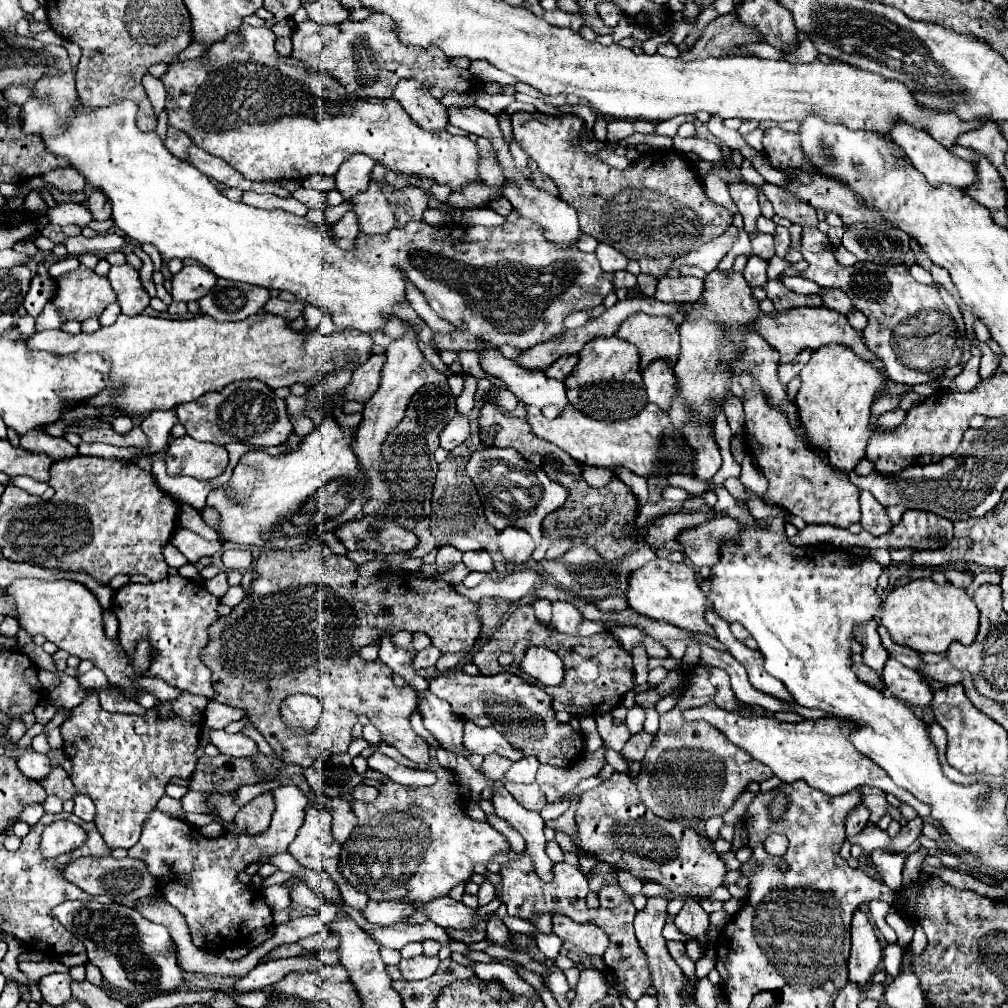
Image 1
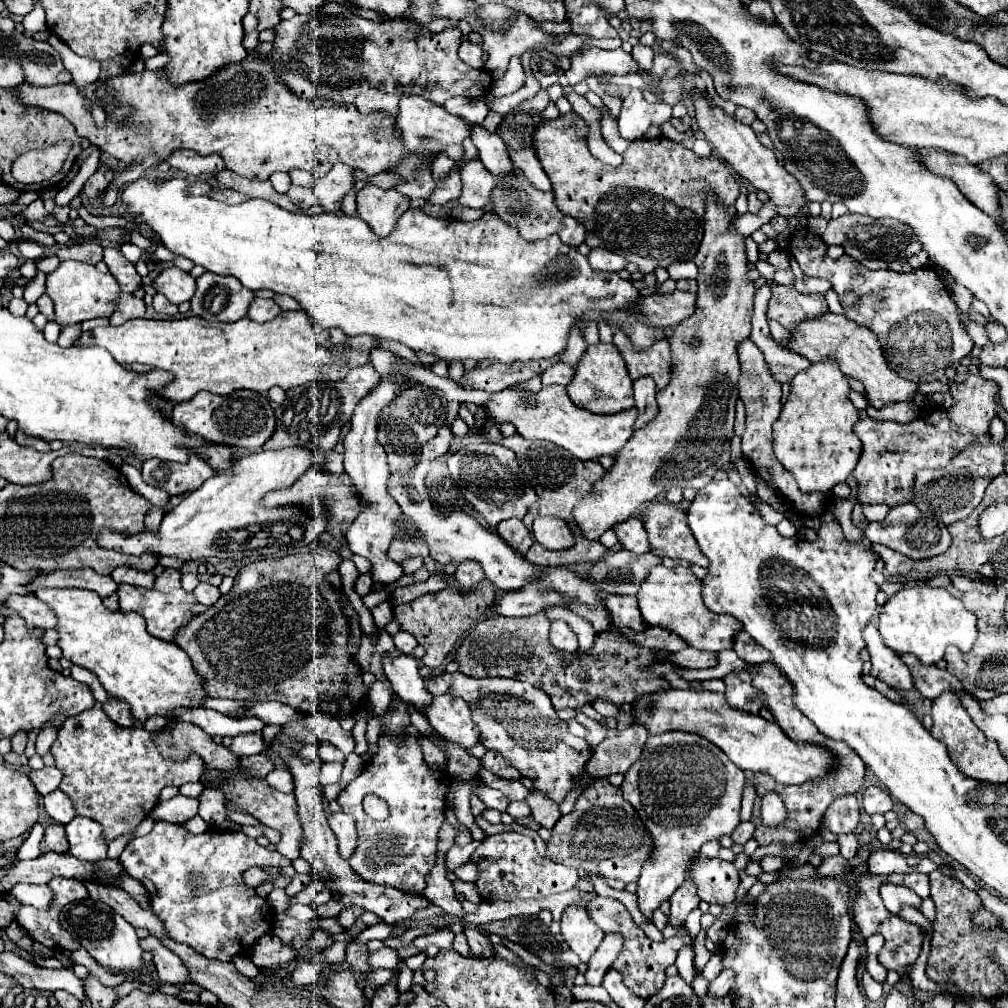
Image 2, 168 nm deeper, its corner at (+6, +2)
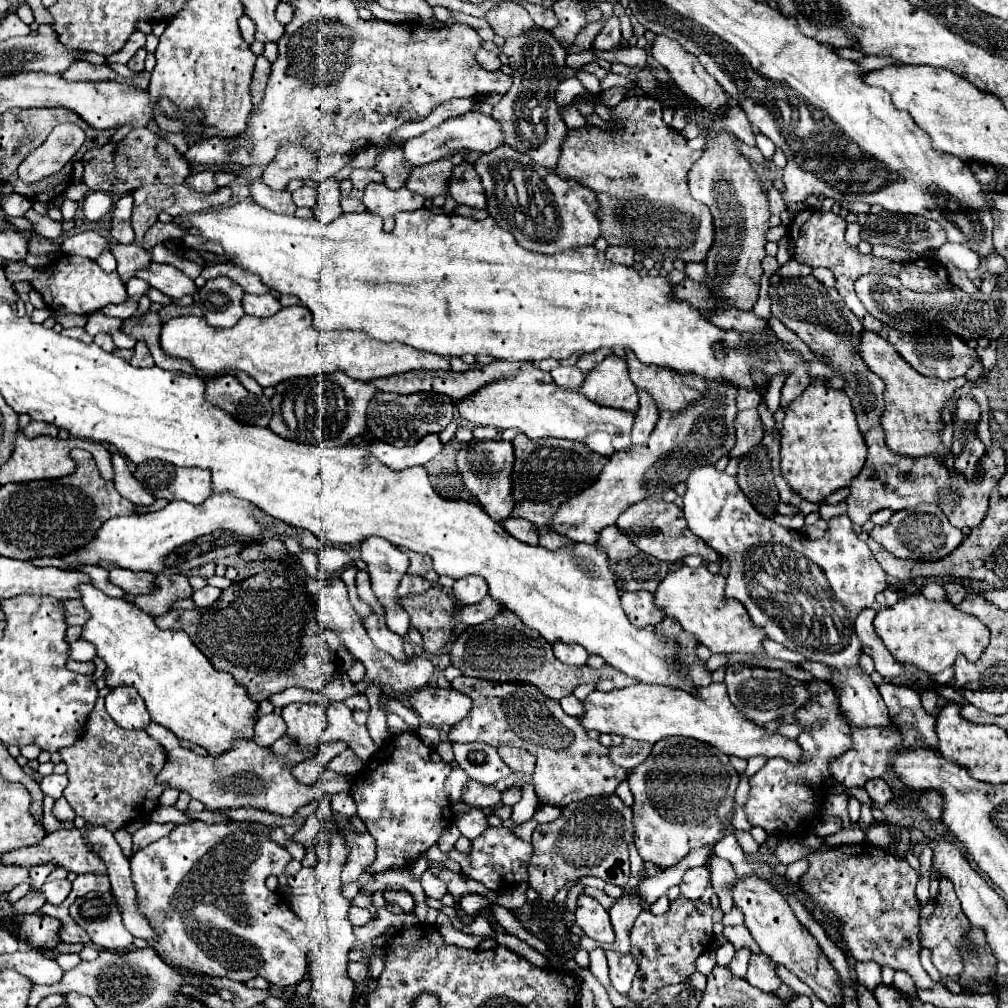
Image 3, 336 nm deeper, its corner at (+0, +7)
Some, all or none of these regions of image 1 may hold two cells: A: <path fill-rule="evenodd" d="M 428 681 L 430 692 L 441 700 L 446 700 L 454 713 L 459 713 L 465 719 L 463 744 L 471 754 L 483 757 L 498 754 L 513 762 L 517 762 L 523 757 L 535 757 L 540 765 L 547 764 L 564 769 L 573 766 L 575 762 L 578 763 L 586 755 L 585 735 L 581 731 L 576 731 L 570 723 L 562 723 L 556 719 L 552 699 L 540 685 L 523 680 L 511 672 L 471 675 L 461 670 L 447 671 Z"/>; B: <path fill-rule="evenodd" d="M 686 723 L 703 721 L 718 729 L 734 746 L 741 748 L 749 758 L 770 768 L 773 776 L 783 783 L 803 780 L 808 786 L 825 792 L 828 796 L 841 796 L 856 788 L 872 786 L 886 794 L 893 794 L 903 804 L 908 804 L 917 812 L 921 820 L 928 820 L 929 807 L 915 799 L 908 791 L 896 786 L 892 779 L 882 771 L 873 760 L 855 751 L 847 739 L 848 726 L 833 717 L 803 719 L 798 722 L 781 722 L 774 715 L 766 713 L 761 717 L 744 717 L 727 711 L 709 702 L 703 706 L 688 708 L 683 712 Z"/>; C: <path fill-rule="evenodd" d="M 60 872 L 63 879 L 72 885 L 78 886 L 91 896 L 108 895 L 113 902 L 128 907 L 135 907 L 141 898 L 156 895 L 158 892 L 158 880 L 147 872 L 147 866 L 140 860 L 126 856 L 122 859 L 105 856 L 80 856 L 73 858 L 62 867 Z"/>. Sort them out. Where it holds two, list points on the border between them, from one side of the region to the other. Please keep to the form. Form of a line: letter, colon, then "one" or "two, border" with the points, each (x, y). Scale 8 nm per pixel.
A: two, border (465, 719), (480, 726), (494, 727), (523, 756)
B: one
C: one

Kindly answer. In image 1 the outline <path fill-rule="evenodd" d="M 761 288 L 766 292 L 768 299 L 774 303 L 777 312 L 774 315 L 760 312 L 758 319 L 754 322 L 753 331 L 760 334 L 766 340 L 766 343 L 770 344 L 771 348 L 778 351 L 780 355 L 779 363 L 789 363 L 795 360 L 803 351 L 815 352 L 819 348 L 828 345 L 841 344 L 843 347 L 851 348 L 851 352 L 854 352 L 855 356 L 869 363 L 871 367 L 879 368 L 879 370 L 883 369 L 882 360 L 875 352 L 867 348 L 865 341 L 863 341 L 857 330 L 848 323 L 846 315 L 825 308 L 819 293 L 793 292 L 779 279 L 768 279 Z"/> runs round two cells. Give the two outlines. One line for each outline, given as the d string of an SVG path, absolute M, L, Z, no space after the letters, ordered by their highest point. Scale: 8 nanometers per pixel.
M768 279L761 288L766 292L768 299L774 303L777 312L789 311L793 308L823 306L823 300L819 293L803 294L793 292L779 279Z
M801 307L793 308L789 311L775 312L774 315L764 314L760 312L758 319L755 320L753 331L760 334L771 348L778 351L780 355L779 363L789 363L796 359L803 351L815 352L819 348L832 344L841 344L843 347L851 348L855 356L864 362L869 363L871 367L883 369L882 360L867 348L865 341L858 334L857 330L850 326L846 315L840 312L821 307Z

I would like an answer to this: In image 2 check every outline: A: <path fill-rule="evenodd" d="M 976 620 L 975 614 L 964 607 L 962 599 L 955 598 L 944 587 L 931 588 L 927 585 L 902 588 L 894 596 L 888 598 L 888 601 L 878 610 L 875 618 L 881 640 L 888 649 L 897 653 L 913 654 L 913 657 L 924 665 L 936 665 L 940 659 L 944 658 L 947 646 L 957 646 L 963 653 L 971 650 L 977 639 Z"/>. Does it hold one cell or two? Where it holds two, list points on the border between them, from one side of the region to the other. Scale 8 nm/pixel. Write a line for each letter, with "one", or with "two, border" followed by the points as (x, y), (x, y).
A: one

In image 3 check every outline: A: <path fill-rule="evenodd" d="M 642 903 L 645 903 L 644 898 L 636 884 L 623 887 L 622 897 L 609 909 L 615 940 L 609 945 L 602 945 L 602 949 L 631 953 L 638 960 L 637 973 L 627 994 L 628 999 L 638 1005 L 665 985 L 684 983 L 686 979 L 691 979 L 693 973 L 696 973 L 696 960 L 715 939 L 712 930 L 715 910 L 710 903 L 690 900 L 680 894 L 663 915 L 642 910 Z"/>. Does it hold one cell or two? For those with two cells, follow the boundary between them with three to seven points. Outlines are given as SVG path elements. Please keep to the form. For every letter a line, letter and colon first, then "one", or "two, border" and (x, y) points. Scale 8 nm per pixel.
A: two, border (642, 910), (633, 921), (633, 925), (629, 930), (630, 952)

